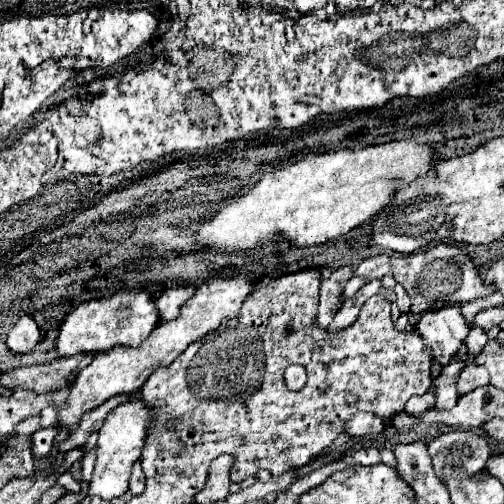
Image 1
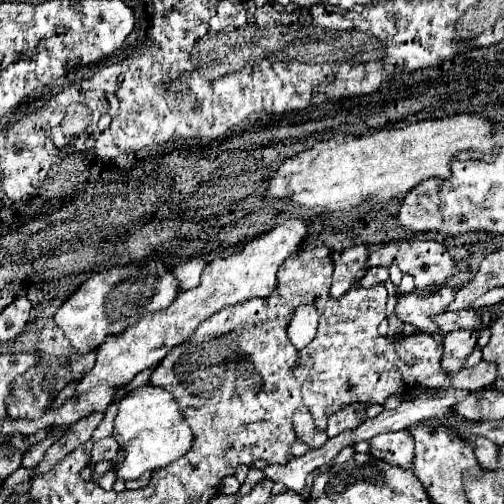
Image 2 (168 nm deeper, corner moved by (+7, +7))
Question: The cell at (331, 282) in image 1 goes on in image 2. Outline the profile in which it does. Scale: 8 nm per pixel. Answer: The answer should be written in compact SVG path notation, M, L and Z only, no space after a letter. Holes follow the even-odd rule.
M355 245L345 249L341 257L335 261L333 283L331 283L331 297L341 299L347 289L355 285L365 275L365 257L369 257L367 245Z

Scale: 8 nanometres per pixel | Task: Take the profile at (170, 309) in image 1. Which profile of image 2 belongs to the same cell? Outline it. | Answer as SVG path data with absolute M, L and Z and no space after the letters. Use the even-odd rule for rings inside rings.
M193 259L193 261L187 261L187 263L179 265L179 267L175 267L173 275L177 279L177 289L179 291L189 291L189 289L197 287L199 285L199 277L201 277L205 265L207 265L205 261Z

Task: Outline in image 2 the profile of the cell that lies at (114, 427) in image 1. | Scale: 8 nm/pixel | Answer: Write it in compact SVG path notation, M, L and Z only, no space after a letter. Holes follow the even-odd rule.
M153 385L139 387L137 391L131 391L127 397L123 397L117 407L119 411L113 421L113 437L121 437L123 441L121 459L113 465L117 479L137 479L145 471L161 469L169 465L169 461L175 461L187 453L193 433L189 425L185 425L179 405L165 389Z

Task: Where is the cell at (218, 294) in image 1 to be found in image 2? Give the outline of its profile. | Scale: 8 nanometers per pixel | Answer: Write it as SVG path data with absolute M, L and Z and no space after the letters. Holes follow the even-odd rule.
M289 219L273 227L263 237L247 243L239 253L211 261L201 275L201 283L195 289L189 289L189 293L179 293L177 299L167 309L157 313L147 313L139 323L129 327L125 333L109 337L97 349L97 361L93 369L83 375L79 383L79 393L91 391L101 381L109 385L129 383L139 371L157 365L175 345L187 341L197 329L197 325L209 319L213 313L251 297L267 297L277 285L279 265L299 249L305 235L307 235L307 223L303 219Z

